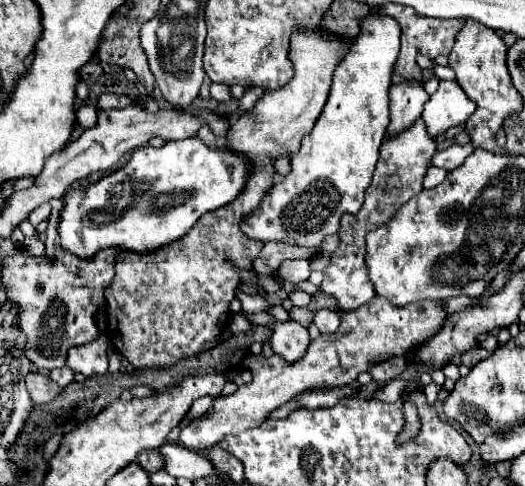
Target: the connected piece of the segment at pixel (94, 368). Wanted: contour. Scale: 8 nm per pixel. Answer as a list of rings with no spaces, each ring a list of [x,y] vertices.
[[[101,335],[93,343],[71,347],[67,357],[67,367],[85,377],[103,375],[107,371],[107,347],[109,339],[105,335]]]

